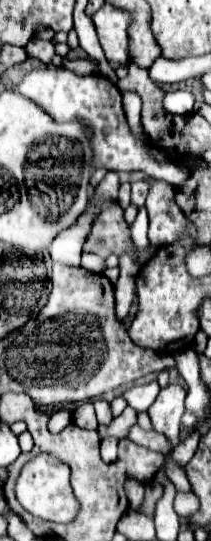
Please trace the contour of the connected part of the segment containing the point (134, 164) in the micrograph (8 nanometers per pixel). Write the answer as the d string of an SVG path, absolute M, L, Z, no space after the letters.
M43 67L43 69L31 69L29 73L25 73L17 85L17 91L27 95L31 101L39 103L57 121L69 121L77 117L89 125L93 131L93 137L91 137L91 145L95 153L93 167L105 167L107 171L145 171L149 177L165 179L175 187L187 181L187 175L191 171L185 165L169 163L169 161L157 163L147 153L143 143L129 133L129 125L121 105L121 93L107 77L99 73L77 75L69 69Z

